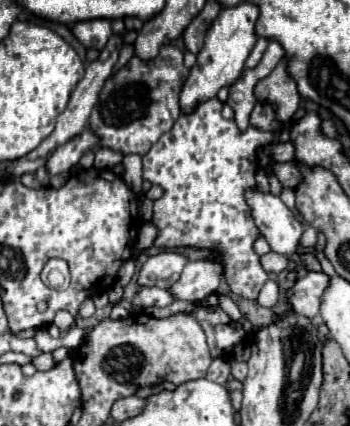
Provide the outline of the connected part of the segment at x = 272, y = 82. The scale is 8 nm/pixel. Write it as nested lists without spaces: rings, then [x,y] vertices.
[[[283,58],[275,70],[255,86],[255,96],[261,102],[275,102],[277,104],[277,120],[285,124],[299,108],[299,92],[297,84],[287,72],[289,58]]]

